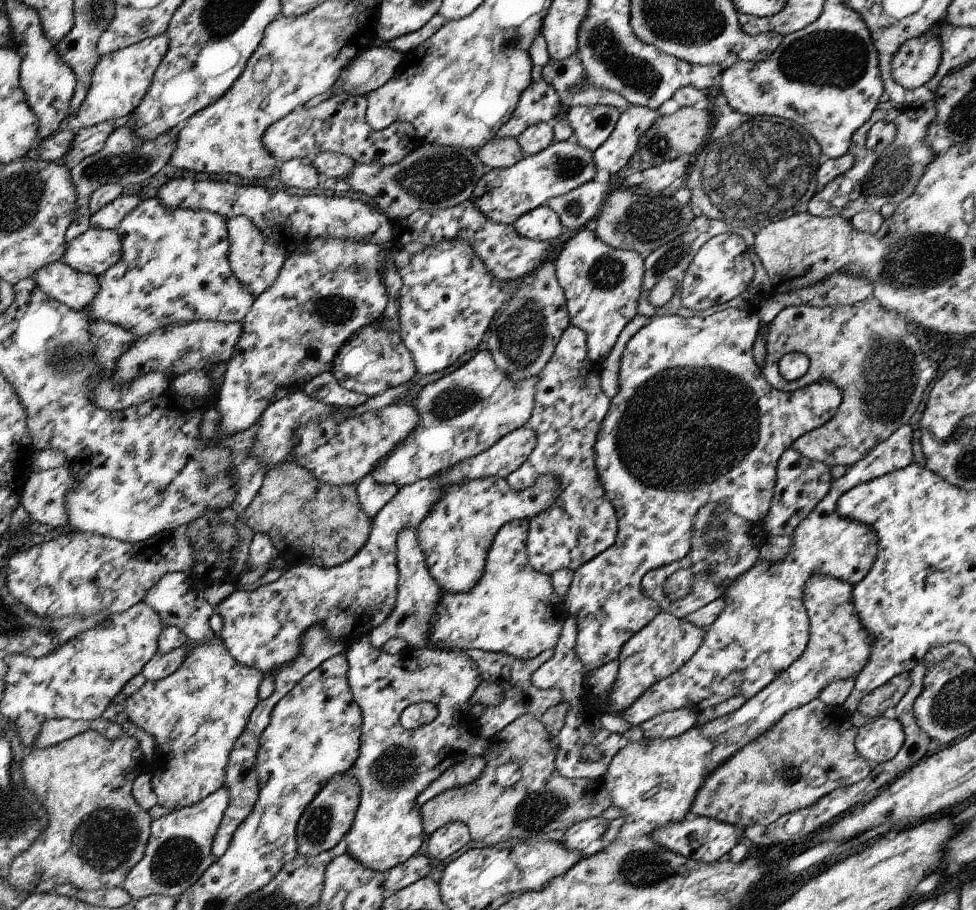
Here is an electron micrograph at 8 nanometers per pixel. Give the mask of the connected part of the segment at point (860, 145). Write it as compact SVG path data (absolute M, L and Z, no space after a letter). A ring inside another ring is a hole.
M892 101L878 103L873 115L866 121L854 134L852 142L848 147L851 154L855 154L857 157L856 162L852 165L850 170L847 170L844 174L840 174L831 180L824 189L816 193L810 200L808 212L816 215L817 217L833 217L842 216L852 220L854 215L857 215L860 211L874 211L877 213L882 212L888 204L895 204L898 206L914 194L916 188L918 188L919 181L922 180L922 176L927 171L927 167L935 160L937 156L935 148L932 147L930 134L931 123L937 118L937 106L934 101L928 101L925 104L896 104ZM879 120L883 120L889 123L894 123L896 127L895 139L880 152L871 149L867 146L866 139L868 131Z

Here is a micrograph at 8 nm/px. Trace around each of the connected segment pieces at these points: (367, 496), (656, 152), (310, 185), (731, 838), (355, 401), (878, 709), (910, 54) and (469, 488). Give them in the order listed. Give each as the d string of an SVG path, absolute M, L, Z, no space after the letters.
M372 474L363 476L358 482L359 503L362 510L374 518L400 490L395 484L380 484Z
M684 107L670 115L661 116L653 124L652 128L644 136L639 144L640 156L652 164L658 166L662 163L677 159L684 155L698 154L698 148L706 140L710 132L710 112L704 108Z
M302 157L291 158L279 166L281 180L288 188L300 190L314 190L323 178L319 176L312 160Z
M698 817L694 820L681 820L677 823L670 823L664 827L660 827L653 832L651 839L669 851L678 853L679 855L702 861L705 863L716 863L728 854L740 840L742 836L742 827L719 821L710 817Z
M330 371L321 372L320 375L310 380L303 392L325 405L333 405L348 410L358 408L369 400L369 396L342 388L337 377Z
M902 673L890 679L876 690L869 692L857 710L870 718L882 717L888 708L896 708L909 690L912 680L908 673Z
M927 33L910 39L900 48L893 60L894 78L905 89L926 84L941 66L941 41L937 33Z
M542 475L534 487L515 491L505 478L495 476L451 484L445 488L429 515L417 526L419 543L427 558L427 567L442 592L465 593L480 580L487 554L497 532L511 520L528 519L549 509L561 495L561 481L554 475Z

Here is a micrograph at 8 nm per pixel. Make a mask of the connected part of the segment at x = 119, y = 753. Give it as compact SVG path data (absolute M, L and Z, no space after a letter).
M84 731L80 735L76 735L73 739L67 740L65 743L60 743L50 748L34 749L22 763L23 778L25 786L38 799L46 801L48 815L53 816L53 823L50 828L46 829L44 835L34 843L34 846L29 851L24 852L12 862L10 874L7 876L11 887L17 892L22 889L26 894L32 893L52 893L56 887L60 885L71 884L85 891L95 891L98 889L113 889L116 887L122 888L122 883L125 882L130 872L145 856L145 848L148 846L149 839L152 836L152 822L155 813L146 811L137 803L133 797L133 784L136 782L138 775L142 774L144 769L147 769L145 764L144 750L141 748L141 743L134 737L124 736L116 741L110 741L107 737L103 737L101 733L96 731Z

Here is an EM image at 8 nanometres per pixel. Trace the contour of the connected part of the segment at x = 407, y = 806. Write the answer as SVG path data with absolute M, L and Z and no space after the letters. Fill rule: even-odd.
M362 635L357 641L352 640L347 649L350 652L349 669L350 680L354 680L354 696L358 696L357 703L362 704L361 715L366 716L366 734L361 734L362 752L351 770L360 785L359 805L343 843L351 859L384 873L412 859L422 848L426 830L421 810L415 807L420 793L451 766L470 757L483 757L489 744L495 740L482 736L480 722L474 719L469 709L470 696L481 683L482 676L477 662L466 651L406 646L400 652L390 654L375 647L371 640L371 636ZM424 701L437 706L439 717L436 721L416 730L403 727L401 716L405 708Z

